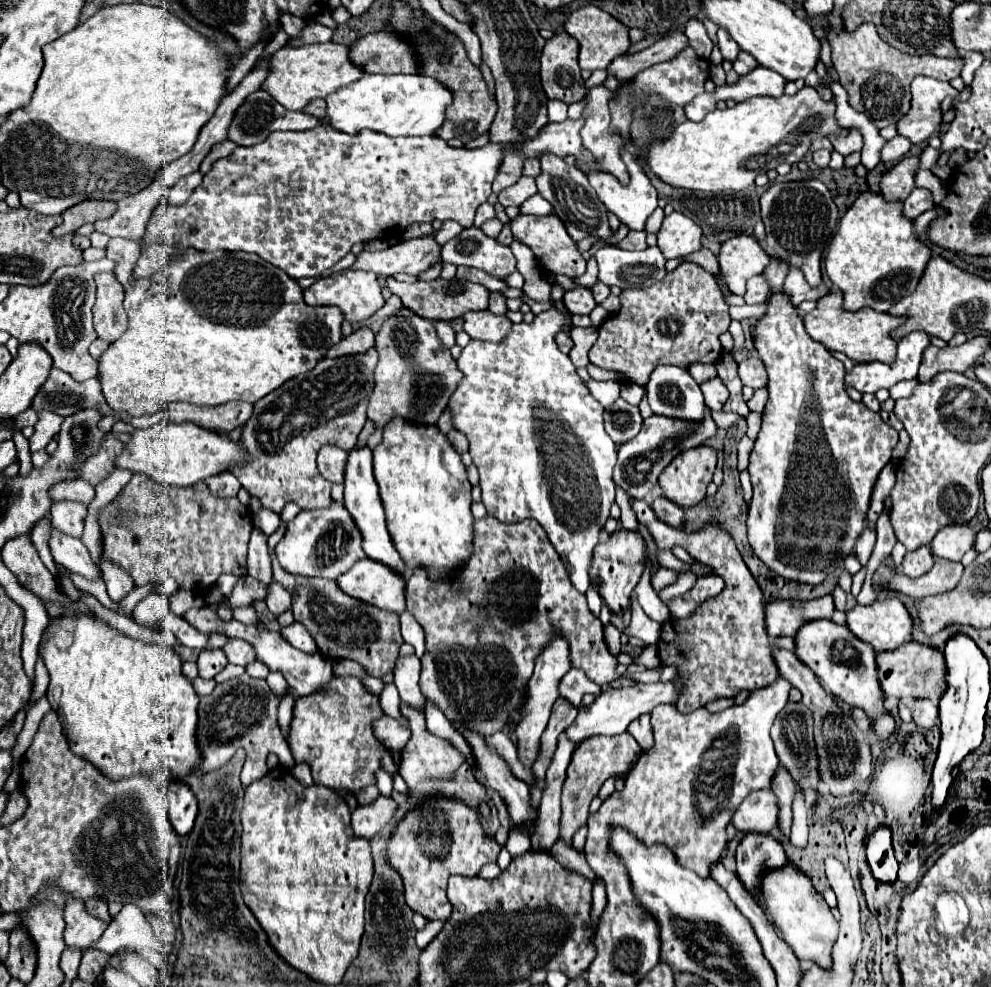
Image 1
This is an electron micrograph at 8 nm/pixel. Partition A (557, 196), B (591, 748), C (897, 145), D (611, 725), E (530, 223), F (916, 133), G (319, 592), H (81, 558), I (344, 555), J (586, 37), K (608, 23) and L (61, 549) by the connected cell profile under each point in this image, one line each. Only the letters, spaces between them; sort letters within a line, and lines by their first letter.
A
B
C
D
E
F
G
H L
I
J K

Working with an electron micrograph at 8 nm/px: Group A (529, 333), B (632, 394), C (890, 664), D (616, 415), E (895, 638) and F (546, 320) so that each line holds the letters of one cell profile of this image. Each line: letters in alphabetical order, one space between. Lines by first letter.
A F
B
C
D
E

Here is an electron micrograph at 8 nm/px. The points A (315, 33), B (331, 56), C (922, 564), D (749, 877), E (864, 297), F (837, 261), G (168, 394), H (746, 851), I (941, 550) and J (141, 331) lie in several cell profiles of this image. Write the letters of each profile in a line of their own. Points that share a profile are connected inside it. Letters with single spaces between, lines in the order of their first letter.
A
B
C
D H
E F
G J
I

